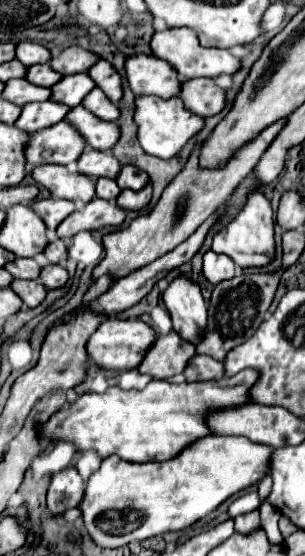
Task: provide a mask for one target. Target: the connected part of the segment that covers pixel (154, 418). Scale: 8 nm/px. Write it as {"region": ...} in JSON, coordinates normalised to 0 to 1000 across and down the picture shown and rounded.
{"region":[[[800,665],[761,680],[734,676],[656,691],[551,691],[538,683],[498,683],[472,701],[400,701],[387,694],[361,694],[334,709],[275,705],[249,723],[223,734],[197,734],[157,759],[125,763],[118,770],[138,795],[230,795],[256,813],[308,809],[334,824],[380,817],[420,831],[557,827],[590,813],[590,806],[603,806],[603,799],[689,781],[669,763],[682,734],[741,734],[820,723],[813,698],[839,683],[839,665]]]}

